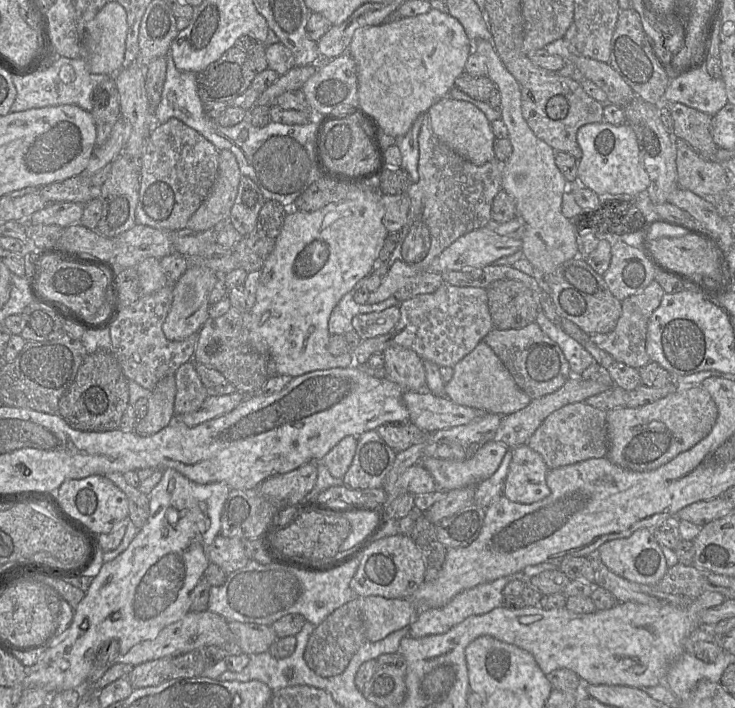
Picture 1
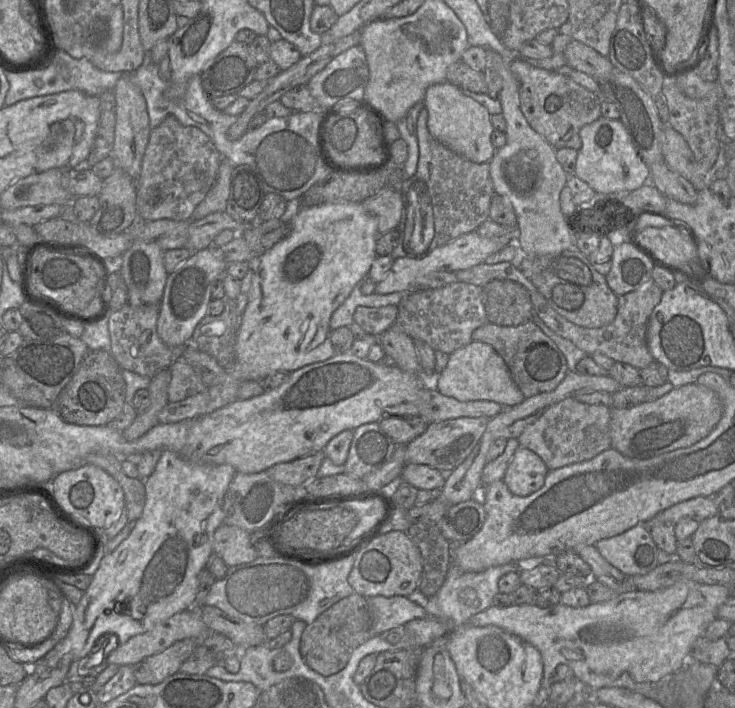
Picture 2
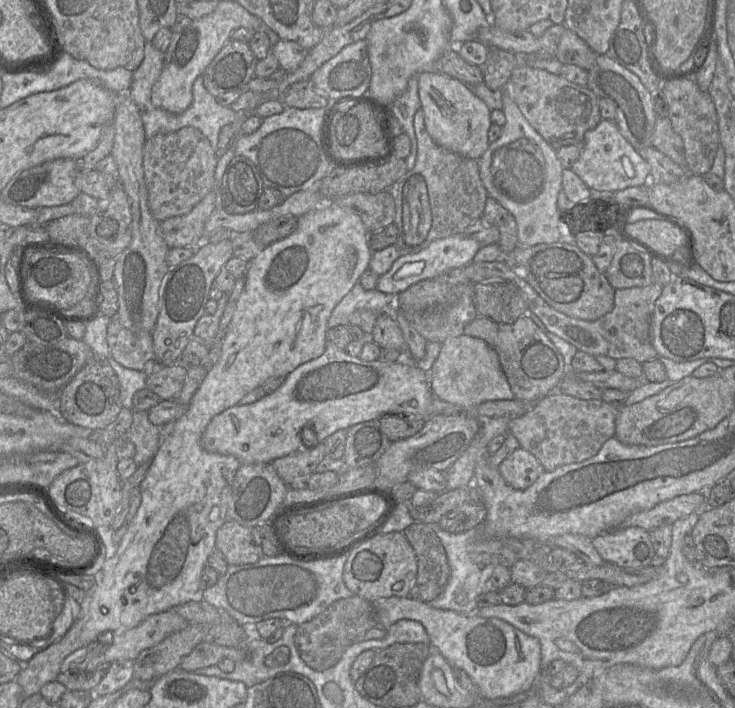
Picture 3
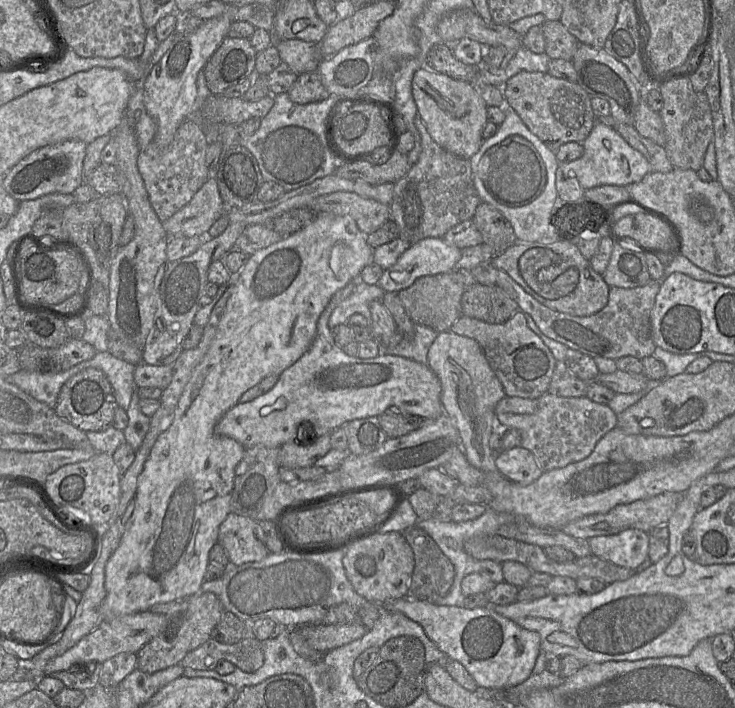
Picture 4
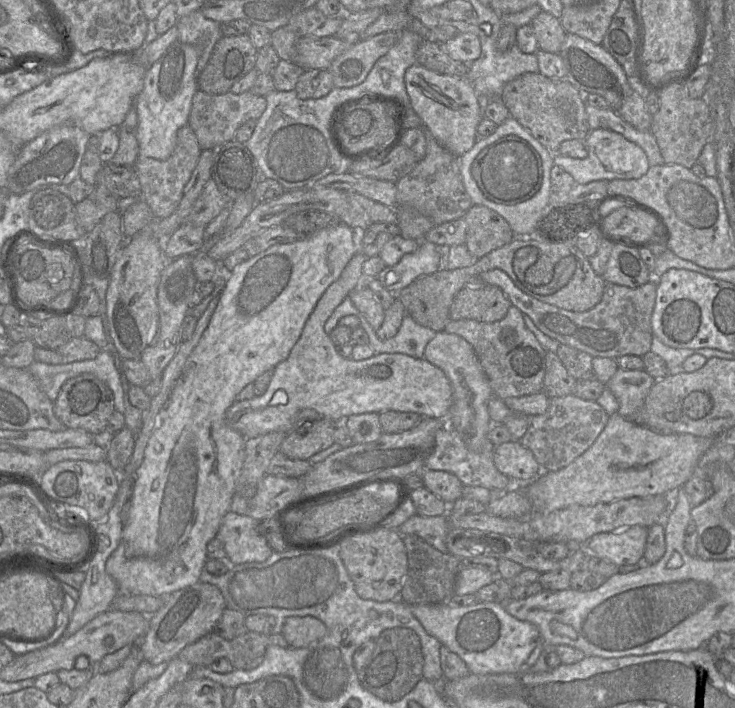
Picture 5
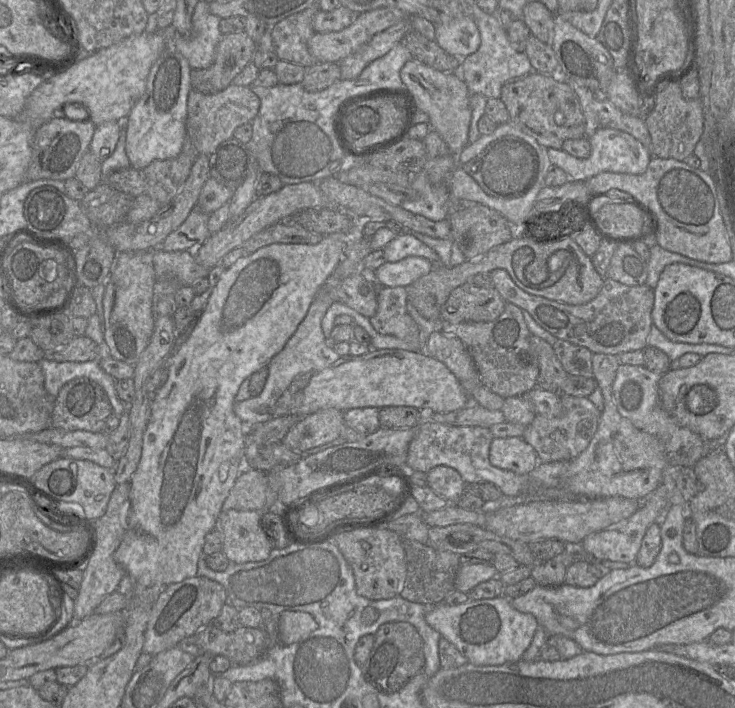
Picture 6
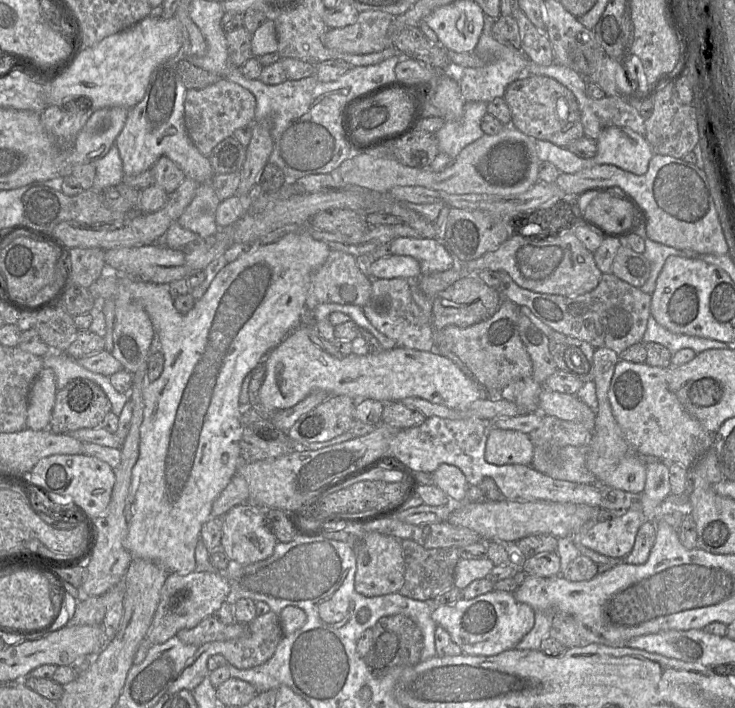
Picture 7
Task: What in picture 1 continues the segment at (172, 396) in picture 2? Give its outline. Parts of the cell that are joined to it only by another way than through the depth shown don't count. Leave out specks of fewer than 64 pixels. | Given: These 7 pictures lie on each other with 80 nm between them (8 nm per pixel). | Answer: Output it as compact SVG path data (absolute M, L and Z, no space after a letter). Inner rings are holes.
M193 361L182 364L175 372L176 396L175 415L197 411L209 396Z

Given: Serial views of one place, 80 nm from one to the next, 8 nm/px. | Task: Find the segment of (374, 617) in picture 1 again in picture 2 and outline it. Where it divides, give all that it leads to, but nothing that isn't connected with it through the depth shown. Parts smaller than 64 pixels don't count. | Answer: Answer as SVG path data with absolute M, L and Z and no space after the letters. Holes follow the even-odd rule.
M407 596L367 598L372 619L372 635L403 627L409 621L428 617L425 608Z

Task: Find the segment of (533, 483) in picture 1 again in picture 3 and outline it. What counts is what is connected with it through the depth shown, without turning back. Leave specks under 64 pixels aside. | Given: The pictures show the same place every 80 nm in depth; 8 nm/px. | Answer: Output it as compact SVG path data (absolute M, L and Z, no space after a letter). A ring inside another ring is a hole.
M521 447L504 459L498 470L506 483L517 490L527 489L545 472L539 460Z

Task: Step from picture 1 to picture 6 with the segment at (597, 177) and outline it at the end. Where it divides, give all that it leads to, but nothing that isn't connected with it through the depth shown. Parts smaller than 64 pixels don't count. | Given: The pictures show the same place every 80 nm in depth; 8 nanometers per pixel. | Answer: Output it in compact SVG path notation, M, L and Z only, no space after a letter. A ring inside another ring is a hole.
M612 128L598 129L589 138L591 155L586 159L576 158L563 149L548 148L548 156L551 163L564 170L574 181L586 181L587 179L602 173L614 172L632 175L643 174L649 165L652 154L639 140L632 135Z

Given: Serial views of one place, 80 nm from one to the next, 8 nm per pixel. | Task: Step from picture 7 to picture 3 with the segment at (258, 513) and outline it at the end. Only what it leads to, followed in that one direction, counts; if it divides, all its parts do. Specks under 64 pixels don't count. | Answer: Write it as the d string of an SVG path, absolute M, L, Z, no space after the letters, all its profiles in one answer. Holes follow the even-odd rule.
M227 519L216 533L216 548L221 551L229 565L253 564L263 557L254 542L252 528Z

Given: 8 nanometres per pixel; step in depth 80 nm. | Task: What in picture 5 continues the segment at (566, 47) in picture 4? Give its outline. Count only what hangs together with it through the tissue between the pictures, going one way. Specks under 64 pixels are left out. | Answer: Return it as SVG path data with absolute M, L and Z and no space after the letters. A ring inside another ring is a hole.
M541 11L531 22L539 49L559 54L567 32L558 18Z

